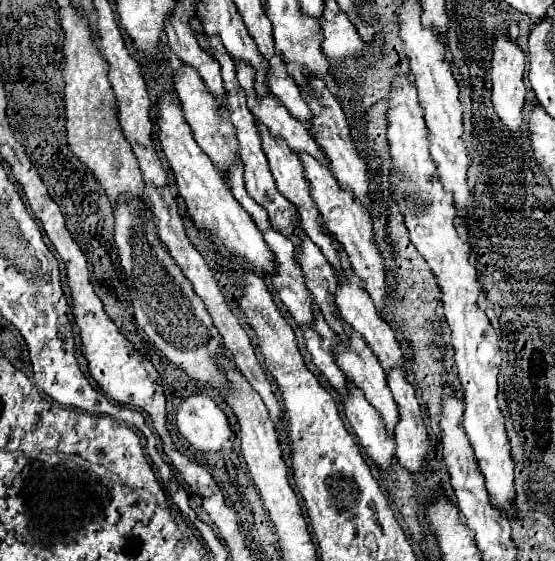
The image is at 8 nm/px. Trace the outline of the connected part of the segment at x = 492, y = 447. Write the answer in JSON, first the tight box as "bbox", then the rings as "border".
{"bbox":[386,76,514,518],"border":[[[400,76],[394,80],[392,90],[388,94],[388,112],[386,112],[386,140],[390,146],[390,196],[396,202],[400,214],[404,216],[404,226],[408,228],[410,242],[426,260],[428,268],[436,276],[436,284],[442,292],[442,308],[446,324],[452,332],[452,348],[454,360],[458,368],[458,378],[464,388],[464,430],[472,442],[478,468],[486,476],[486,488],[490,500],[496,508],[500,508],[508,518],[514,516],[512,500],[514,500],[514,460],[510,456],[510,442],[506,438],[504,416],[498,408],[498,386],[496,376],[500,370],[500,346],[494,328],[490,326],[484,310],[478,306],[478,272],[474,264],[470,264],[470,246],[462,242],[454,228],[456,206],[452,202],[452,194],[442,188],[442,182],[436,174],[436,162],[432,162],[426,138],[426,124],[422,116],[422,106],[418,104],[416,88],[406,78]]]}

